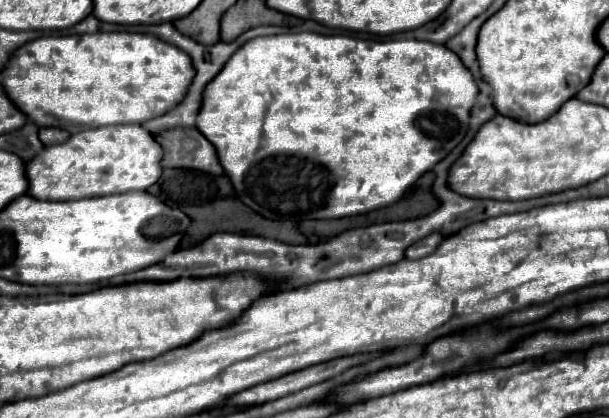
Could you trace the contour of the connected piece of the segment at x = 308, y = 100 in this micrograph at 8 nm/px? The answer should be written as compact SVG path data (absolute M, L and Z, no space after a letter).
M289 33L255 37L235 51L201 97L195 127L217 149L239 199L267 219L339 219L393 205L467 133L477 85L445 45Z

